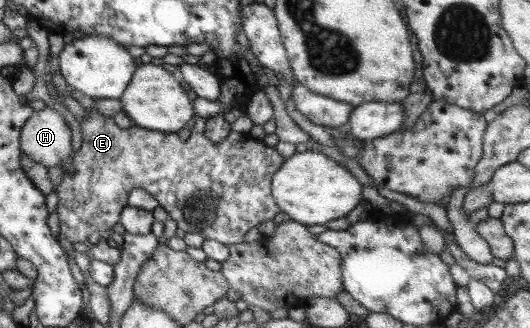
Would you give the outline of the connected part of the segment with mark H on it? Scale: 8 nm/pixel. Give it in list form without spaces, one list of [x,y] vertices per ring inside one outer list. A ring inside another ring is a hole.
[[[38,104],[34,114],[20,131],[21,153],[46,169],[61,166],[64,174],[72,174],[70,129],[59,113]]]

